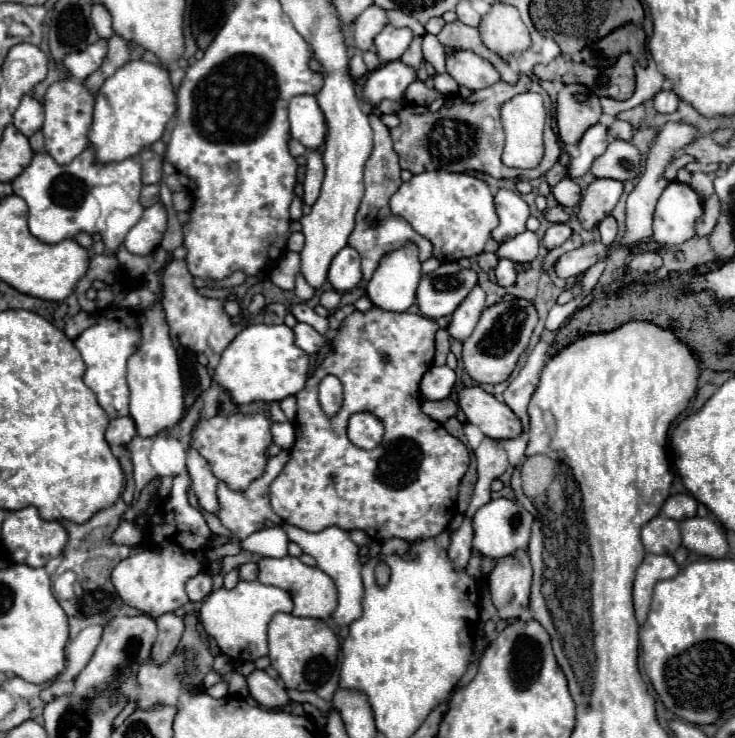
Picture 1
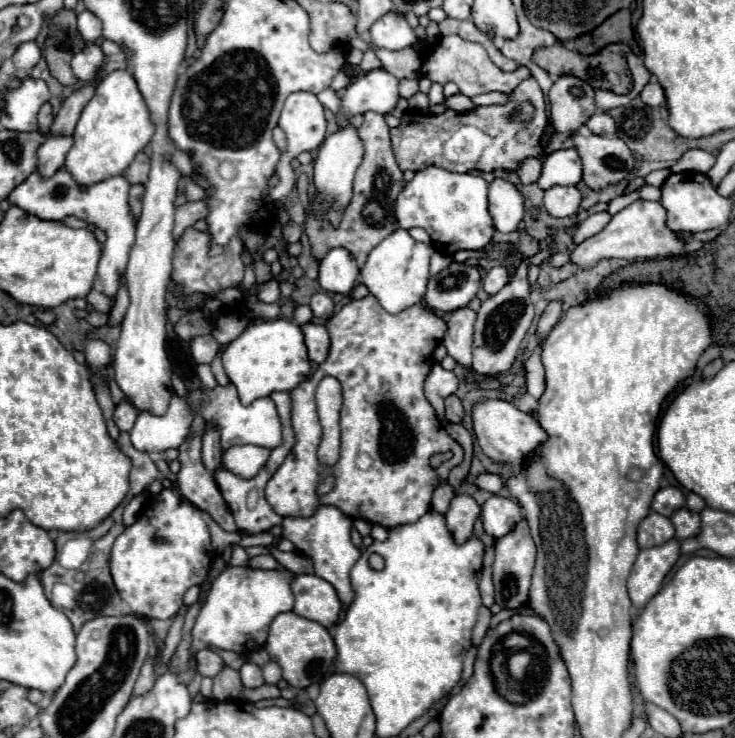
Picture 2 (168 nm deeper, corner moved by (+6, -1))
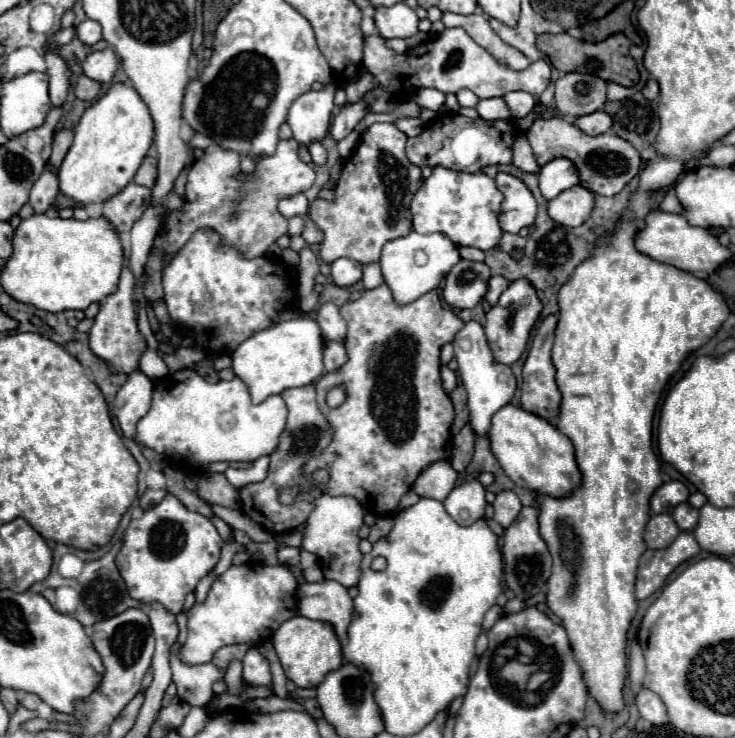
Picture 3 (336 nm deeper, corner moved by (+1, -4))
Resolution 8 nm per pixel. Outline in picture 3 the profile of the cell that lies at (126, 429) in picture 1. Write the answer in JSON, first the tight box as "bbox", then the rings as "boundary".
{"bbox":[115,369,153,439],"boundary":[[[139,369],[127,375],[125,385],[115,397],[115,415],[127,439],[135,439],[135,425],[151,405],[153,381]]]}

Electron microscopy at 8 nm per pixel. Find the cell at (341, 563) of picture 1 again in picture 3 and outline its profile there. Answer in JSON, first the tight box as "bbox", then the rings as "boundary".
{"bbox":[303,495,365,587],"boundary":[[[321,495],[315,501],[315,509],[307,519],[307,529],[303,531],[303,549],[315,553],[321,559],[321,567],[325,573],[325,579],[339,581],[343,587],[353,587],[359,581],[359,569],[361,569],[361,551],[359,551],[359,527],[363,525],[365,507],[355,501],[355,497],[331,497]]]}

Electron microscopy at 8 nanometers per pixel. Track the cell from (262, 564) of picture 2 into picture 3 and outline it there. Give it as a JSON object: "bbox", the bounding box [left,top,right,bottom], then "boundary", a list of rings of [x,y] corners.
{"bbox":[277,547,301,565],"boundary":[[[279,547],[277,551],[277,557],[283,565],[299,565],[299,553],[301,549],[299,547]]]}

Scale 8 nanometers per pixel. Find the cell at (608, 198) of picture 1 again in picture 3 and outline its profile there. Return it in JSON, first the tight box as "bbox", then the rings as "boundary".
{"bbox":[659,193,683,213],"boundary":[[[667,193],[663,199],[661,199],[661,203],[659,203],[659,207],[663,209],[663,211],[667,211],[667,213],[683,213],[683,205],[679,203],[679,199],[675,197],[675,193]]]}

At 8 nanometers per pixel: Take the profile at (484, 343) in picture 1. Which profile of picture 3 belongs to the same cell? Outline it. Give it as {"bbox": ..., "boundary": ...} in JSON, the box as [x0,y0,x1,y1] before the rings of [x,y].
{"bbox":[485,279,541,365],"boundary":[[[527,279],[513,281],[507,287],[507,291],[501,295],[499,303],[495,307],[491,307],[491,311],[487,313],[487,323],[485,323],[487,341],[489,341],[491,351],[499,363],[513,365],[523,355],[523,351],[527,349],[531,327],[537,321],[539,313],[541,313],[541,301],[537,297],[535,287]]]}

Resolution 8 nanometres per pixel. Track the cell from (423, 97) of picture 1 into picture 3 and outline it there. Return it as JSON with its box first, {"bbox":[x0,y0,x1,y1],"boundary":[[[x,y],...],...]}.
{"bbox":[475,97,511,121],"boundary":[[[493,97],[493,99],[481,99],[479,105],[475,107],[485,121],[511,121],[511,111],[503,97]]]}

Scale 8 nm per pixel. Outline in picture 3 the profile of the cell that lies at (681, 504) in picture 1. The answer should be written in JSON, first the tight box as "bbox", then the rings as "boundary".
{"bbox":[651,481,689,513],"boundary":[[[669,481],[663,483],[653,495],[651,495],[651,513],[671,513],[679,503],[687,501],[689,489],[681,481]]]}

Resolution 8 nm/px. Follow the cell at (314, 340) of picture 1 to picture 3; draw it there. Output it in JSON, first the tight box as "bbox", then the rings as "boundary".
{"bbox":[323,341,347,373],"boundary":[[[327,341],[323,355],[325,355],[323,361],[325,361],[325,371],[327,371],[327,373],[343,367],[345,361],[347,361],[345,345],[343,345],[343,343],[337,343],[337,341]]]}

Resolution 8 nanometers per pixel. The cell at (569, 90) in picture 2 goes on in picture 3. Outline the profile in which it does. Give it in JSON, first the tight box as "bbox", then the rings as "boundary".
{"bbox":[555,73,607,117],"boundary":[[[565,73],[555,81],[555,107],[561,115],[581,117],[603,109],[607,83],[585,73]]]}

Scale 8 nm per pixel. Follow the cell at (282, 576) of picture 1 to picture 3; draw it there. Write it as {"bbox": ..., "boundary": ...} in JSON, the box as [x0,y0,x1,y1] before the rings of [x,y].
{"bbox":[297,581,353,641],"boundary":[[[337,581],[303,583],[297,589],[297,605],[303,617],[331,623],[339,641],[347,641],[347,627],[353,619],[353,599],[343,585]]]}

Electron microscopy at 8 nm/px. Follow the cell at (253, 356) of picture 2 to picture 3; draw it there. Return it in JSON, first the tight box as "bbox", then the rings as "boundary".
{"bbox":[233,317,325,403],"boundary":[[[299,317],[281,321],[273,327],[267,327],[249,339],[245,339],[233,353],[233,371],[249,387],[251,401],[261,403],[269,395],[281,393],[289,387],[305,387],[317,381],[323,373],[323,345],[325,339],[319,333],[319,325],[311,317]]]}

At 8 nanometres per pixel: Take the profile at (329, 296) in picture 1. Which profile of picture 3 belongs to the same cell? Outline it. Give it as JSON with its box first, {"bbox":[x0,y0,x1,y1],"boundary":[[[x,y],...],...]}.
{"bbox":[317,303,347,343],"boundary":[[[323,303],[317,309],[317,323],[321,327],[325,341],[339,341],[341,343],[345,339],[347,323],[343,321],[339,307],[335,307],[333,303]]]}

